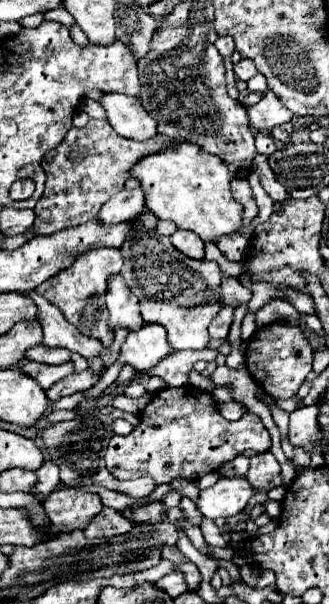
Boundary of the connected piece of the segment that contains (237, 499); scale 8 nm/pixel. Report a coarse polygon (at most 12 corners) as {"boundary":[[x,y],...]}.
{"boundary":[[221,477],[199,493],[203,517],[233,517],[253,495],[245,477]]}

